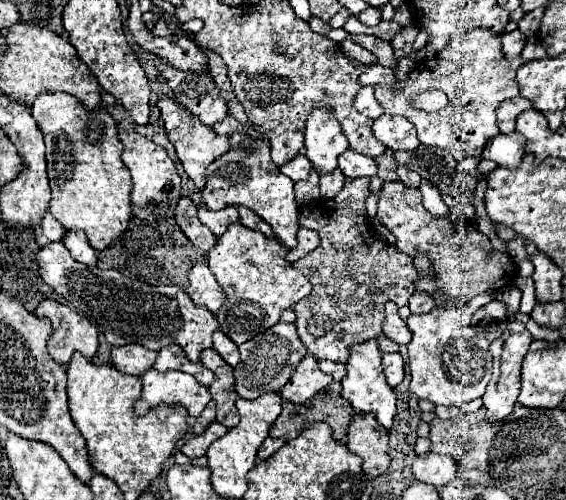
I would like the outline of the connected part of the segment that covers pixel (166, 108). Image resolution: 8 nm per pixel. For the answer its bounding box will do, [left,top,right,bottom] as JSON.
[157,96,231,190]

